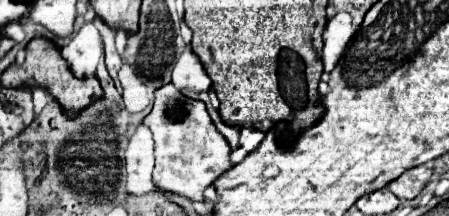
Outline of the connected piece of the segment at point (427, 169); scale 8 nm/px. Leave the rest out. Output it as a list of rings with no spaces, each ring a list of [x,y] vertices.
[[[420,164],[416,168],[406,170],[402,176],[396,180],[388,182],[388,188],[400,198],[400,200],[412,200],[420,194],[424,184],[432,178],[432,166],[430,164]]]

